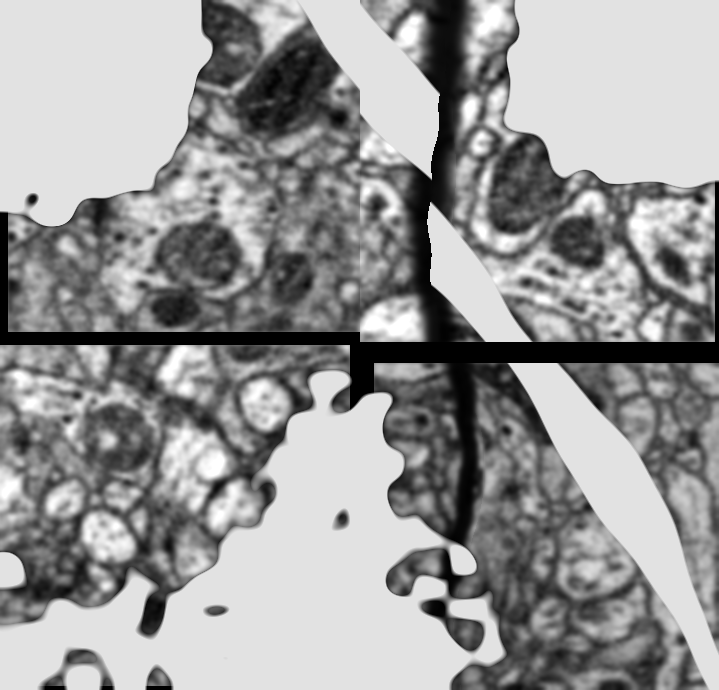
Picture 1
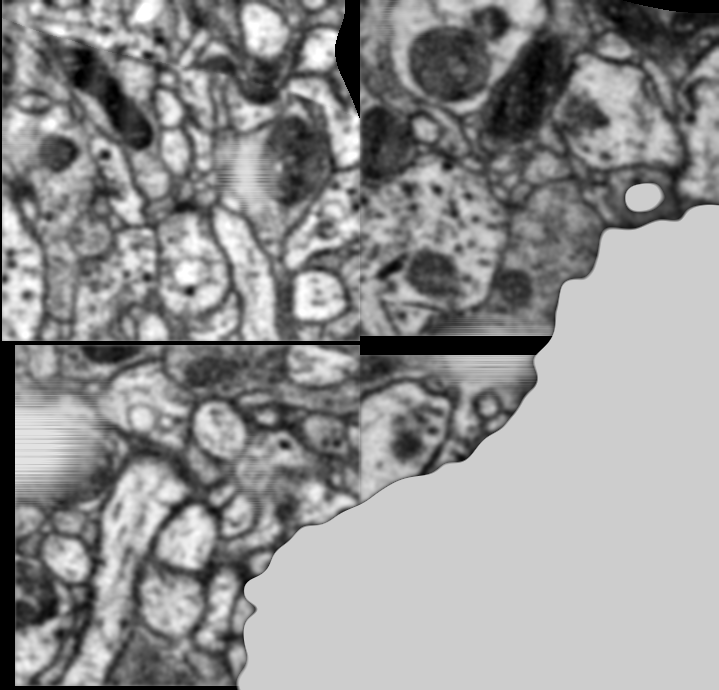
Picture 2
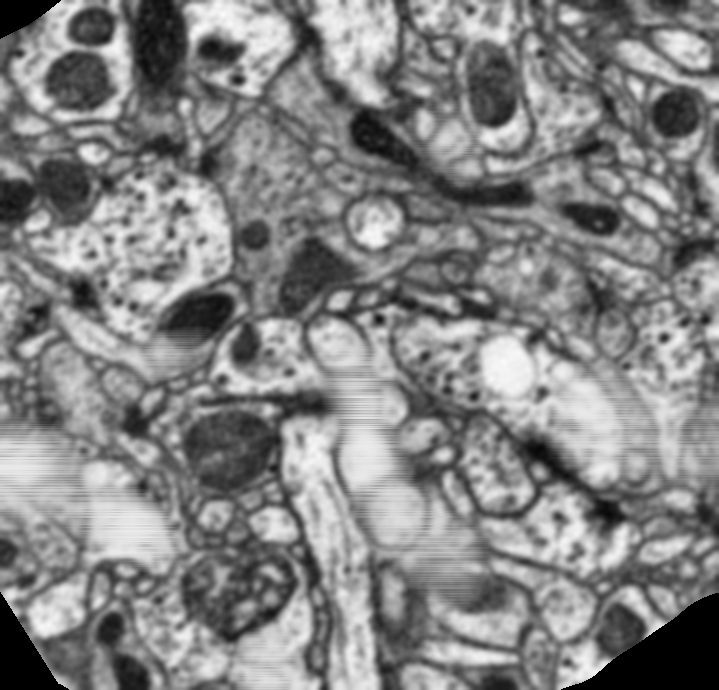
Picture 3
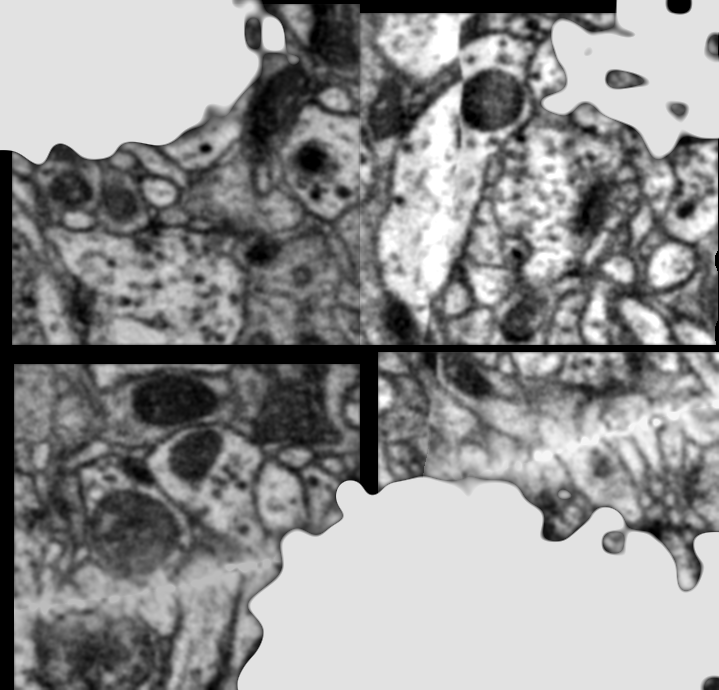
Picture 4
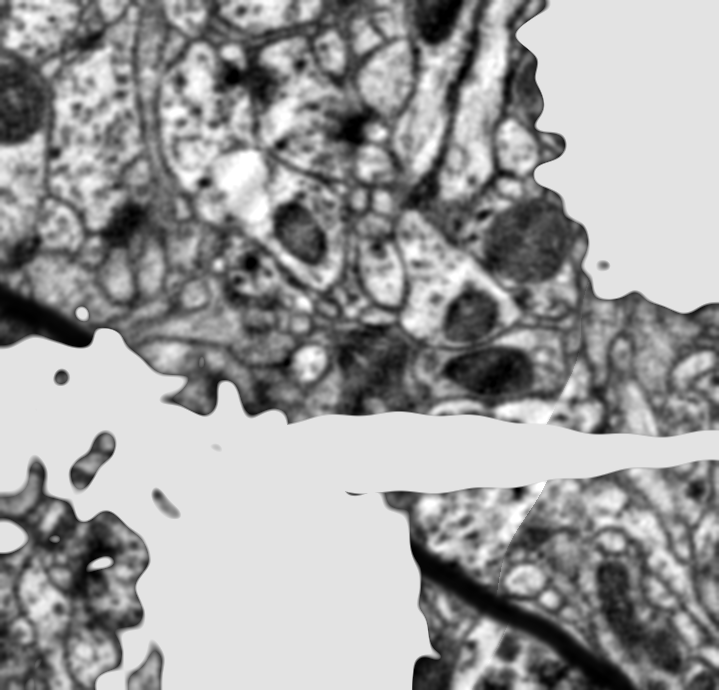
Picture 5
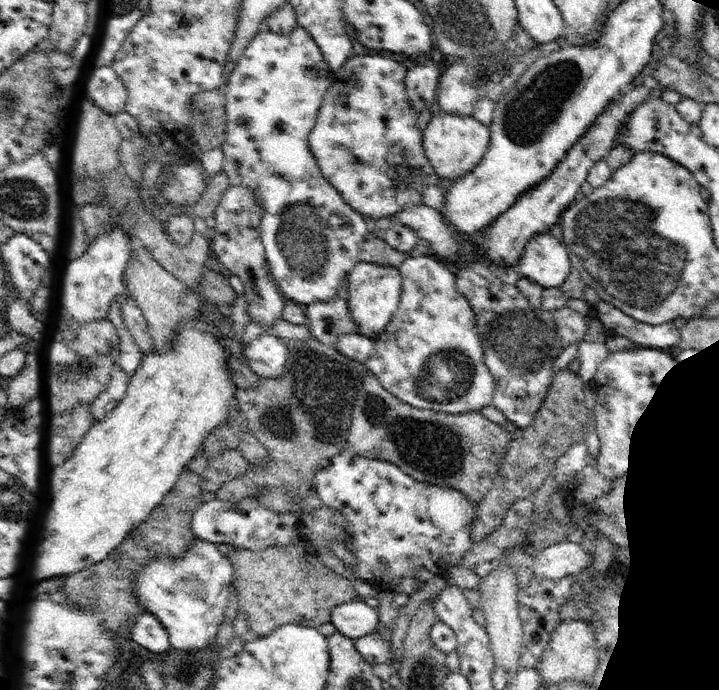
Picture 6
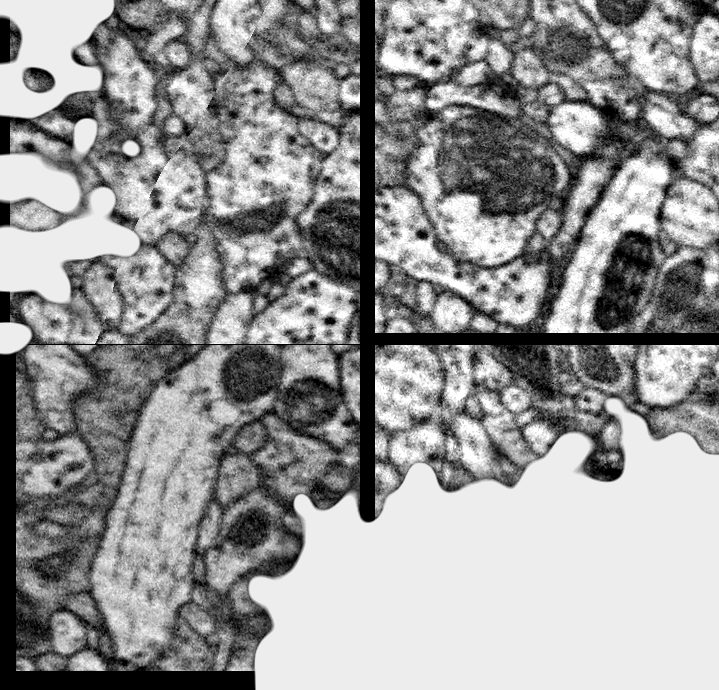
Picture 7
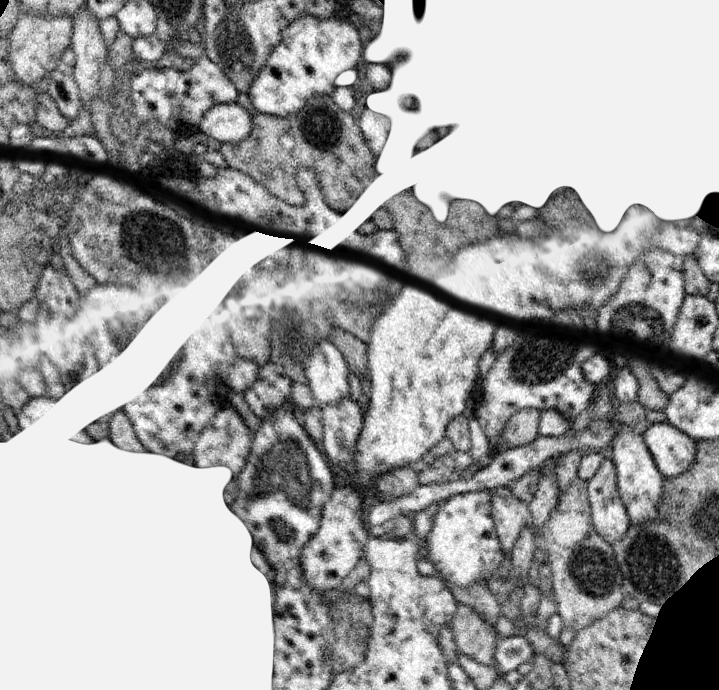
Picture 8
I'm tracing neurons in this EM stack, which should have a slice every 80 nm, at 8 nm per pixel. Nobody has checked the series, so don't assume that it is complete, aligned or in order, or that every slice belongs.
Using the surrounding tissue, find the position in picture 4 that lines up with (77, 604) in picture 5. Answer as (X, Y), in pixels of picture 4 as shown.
(614, 159)

